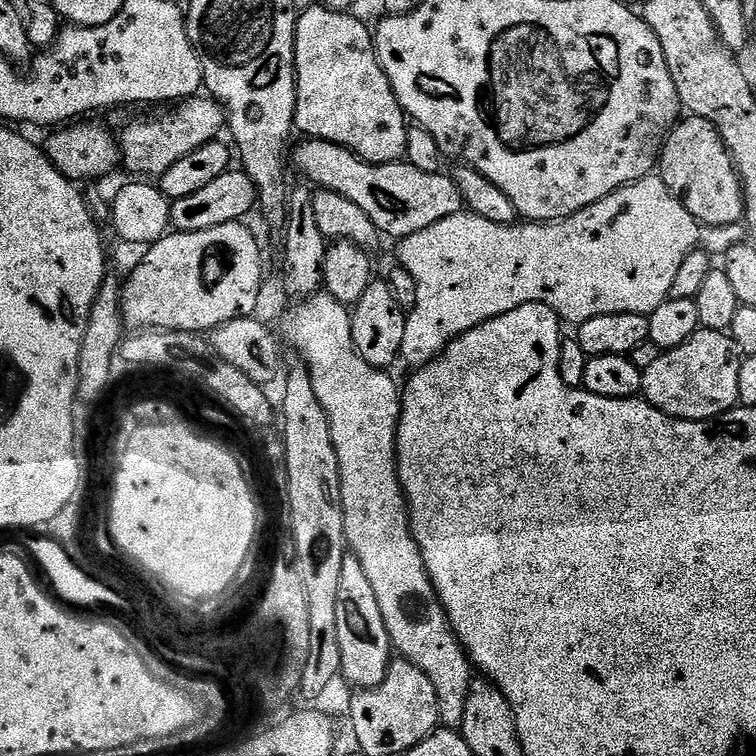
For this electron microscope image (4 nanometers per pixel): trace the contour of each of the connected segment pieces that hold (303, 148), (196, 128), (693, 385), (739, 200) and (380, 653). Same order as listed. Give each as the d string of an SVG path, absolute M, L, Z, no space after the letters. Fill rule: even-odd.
M311 138L301 141L290 156L295 171L297 168L306 179L320 184L316 186L342 194L354 206L366 210L381 237L393 236L393 241L399 242L410 234L418 234L418 230L426 230L426 226L434 226L442 218L463 211L461 192L447 173L426 174L426 170L418 170L407 162L371 164L334 142Z
M207 94L189 96L175 108L173 116L152 116L125 130L124 137L121 135L118 140L123 167L132 172L145 172L148 178L159 178L170 171L178 158L186 158L186 154L198 150L198 146L206 146L221 135L220 131L225 131L224 105Z
M701 327L686 342L682 342L682 346L661 351L660 357L643 369L643 399L668 416L675 416L677 420L714 420L740 404L738 374L741 359L741 353L736 351L736 343L728 332L715 332Z
M685 117L669 132L658 161L658 174L703 227L722 228L743 221L743 184L721 135L705 119Z
M351 554L345 555L338 581L338 650L342 650L340 671L343 679L353 684L353 689L373 688L386 678L388 667L394 659L392 639L382 622L382 610L378 606L378 597L366 574L362 562Z

